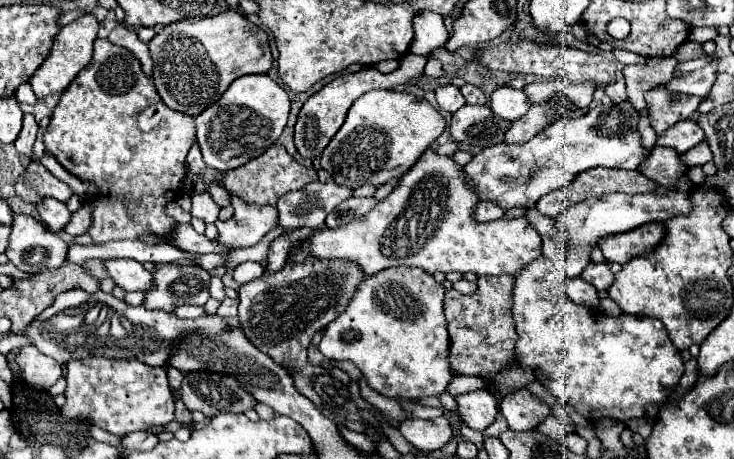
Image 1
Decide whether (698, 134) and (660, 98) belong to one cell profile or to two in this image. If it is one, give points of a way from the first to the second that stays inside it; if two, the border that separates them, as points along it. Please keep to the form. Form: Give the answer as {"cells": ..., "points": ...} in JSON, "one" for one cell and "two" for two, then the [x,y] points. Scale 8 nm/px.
{"cells":"two","points":[[658,136],[663,136],[663,134],[667,132],[668,129],[671,129],[672,125],[675,125],[677,122],[690,118]]}

